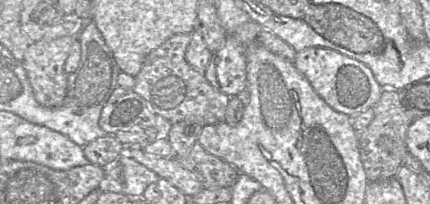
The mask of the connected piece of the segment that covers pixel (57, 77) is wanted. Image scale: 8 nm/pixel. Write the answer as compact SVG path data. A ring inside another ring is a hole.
M80 31L76 35L35 41L26 49L21 63L27 72L35 98L40 104L48 107L58 107L62 105L66 94L68 75L64 65L72 44L78 41L79 33Z

